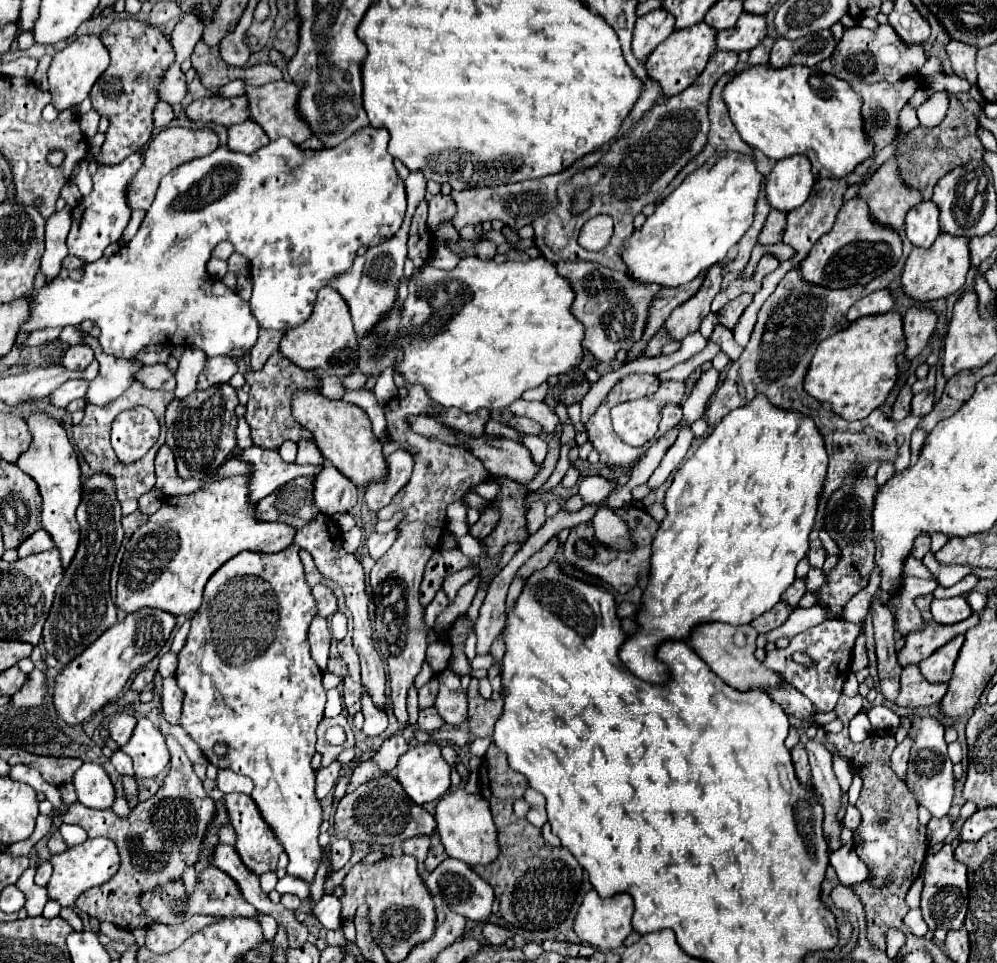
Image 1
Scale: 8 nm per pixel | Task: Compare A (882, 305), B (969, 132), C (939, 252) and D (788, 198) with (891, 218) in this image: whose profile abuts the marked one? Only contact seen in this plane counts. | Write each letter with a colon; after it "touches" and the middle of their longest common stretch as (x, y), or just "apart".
A: apart
B: touches (905, 180)
C: apart
D: apart

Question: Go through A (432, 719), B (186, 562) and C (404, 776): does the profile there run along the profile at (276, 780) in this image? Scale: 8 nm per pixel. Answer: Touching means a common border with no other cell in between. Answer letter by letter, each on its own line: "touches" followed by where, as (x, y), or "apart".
A: apart
B: touches (230, 559)
C: apart

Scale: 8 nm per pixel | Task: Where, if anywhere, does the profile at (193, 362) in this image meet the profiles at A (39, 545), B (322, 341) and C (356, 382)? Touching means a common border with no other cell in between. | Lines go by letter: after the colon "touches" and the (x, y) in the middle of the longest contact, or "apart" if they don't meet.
A: apart
B: apart
C: apart

